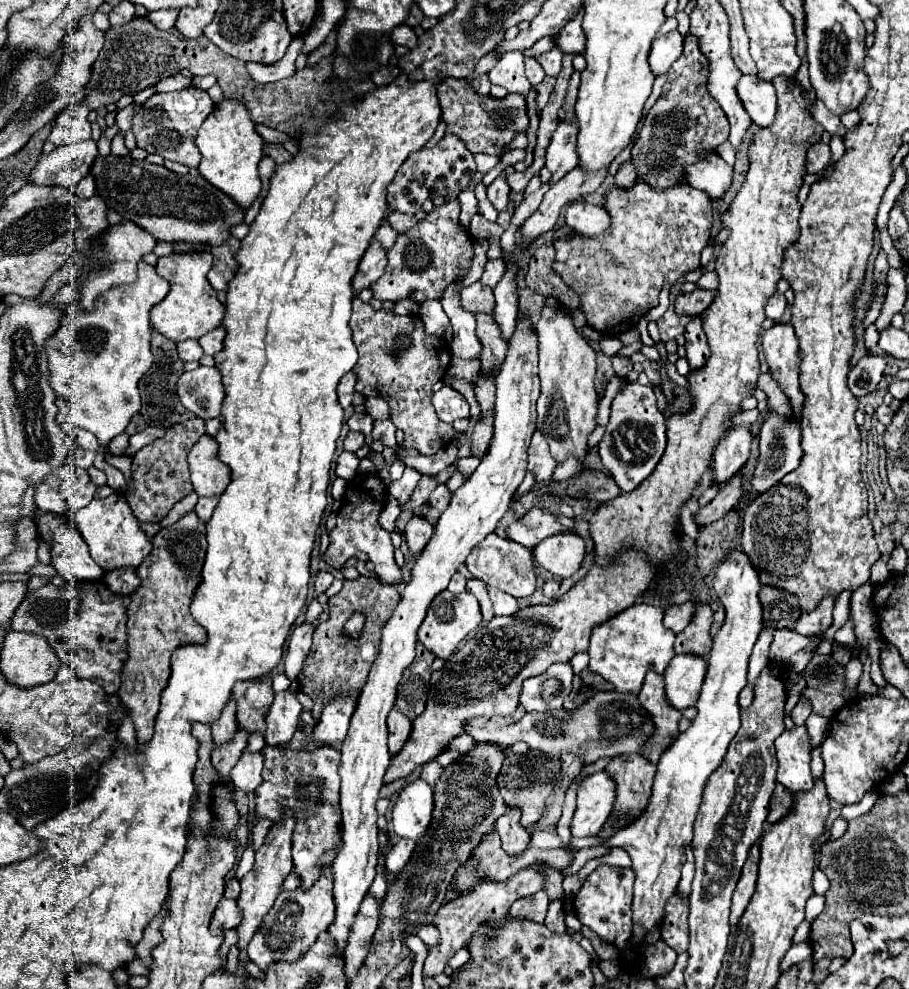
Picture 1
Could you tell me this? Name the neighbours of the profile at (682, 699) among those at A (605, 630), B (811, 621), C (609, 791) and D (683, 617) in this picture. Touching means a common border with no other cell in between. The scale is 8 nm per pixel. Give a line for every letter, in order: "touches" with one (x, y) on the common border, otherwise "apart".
A: touches (668, 664)
B: apart
C: apart
D: apart

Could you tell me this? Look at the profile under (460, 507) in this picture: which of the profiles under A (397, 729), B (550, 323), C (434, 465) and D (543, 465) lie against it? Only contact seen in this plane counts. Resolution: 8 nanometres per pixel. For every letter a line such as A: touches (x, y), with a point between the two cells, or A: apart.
A: touches (387, 730)
B: touches (538, 379)
C: apart
D: touches (527, 449)

